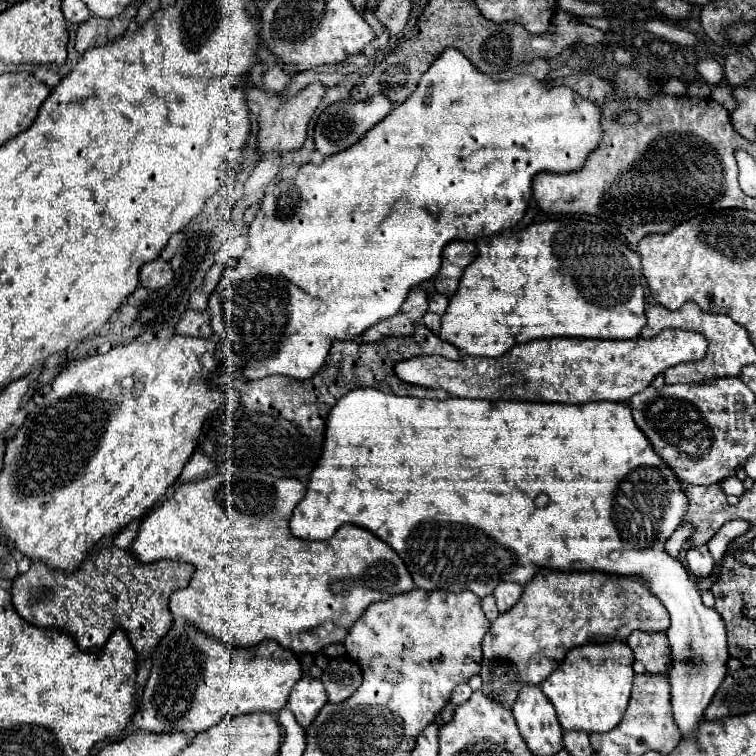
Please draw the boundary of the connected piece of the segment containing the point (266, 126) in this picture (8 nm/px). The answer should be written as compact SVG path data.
M320 83L308 85L306 89L302 89L298 95L286 99L274 93L264 93L256 87L252 87L250 93L246 93L248 97L252 97L258 105L260 105L260 115L258 115L258 137L256 137L256 151L260 153L260 157L264 159L266 155L274 153L288 153L288 151L296 151L304 145L306 139L306 127L308 121L312 117L312 113L316 111L318 103L324 97L324 87Z

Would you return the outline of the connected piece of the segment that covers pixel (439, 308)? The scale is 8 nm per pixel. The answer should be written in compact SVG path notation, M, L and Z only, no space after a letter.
M434 293L434 295L430 297L430 311L442 315L442 313L446 311L446 307L448 307L448 297L446 297L446 295Z

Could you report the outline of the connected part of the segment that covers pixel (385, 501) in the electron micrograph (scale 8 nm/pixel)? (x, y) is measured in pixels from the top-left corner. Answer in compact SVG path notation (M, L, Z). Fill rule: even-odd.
M356 389L346 393L328 413L326 431L324 431L324 453L320 455L320 461L316 463L316 469L312 469L308 479L308 491L304 499L296 505L292 517L290 517L290 533L298 539L310 539L310 541L326 541L330 539L340 525L352 523L356 527L372 531L376 537L380 537L384 543L388 543L406 563L416 587L434 591L472 591L480 599L490 595L496 589L496 583L500 581L512 581L526 585L532 581L532 577L540 569L548 571L602 571L602 573L616 573L616 575L638 575L646 583L646 587L664 603L664 607L670 613L670 629L666 631L670 645L672 645L672 667L668 671L670 685L672 685L672 709L674 719L682 731L682 737L690 737L698 721L702 719L704 709L708 707L708 701L712 701L716 689L726 677L726 661L730 659L728 653L728 641L726 641L726 627L722 617L708 609L702 599L696 585L690 581L688 571L678 559L672 559L662 547L666 539L672 535L676 527L682 525L682 517L688 509L688 499L682 493L680 481L674 477L670 467L658 457L658 453L652 449L644 433L636 427L632 413L626 403L610 403L610 401L598 401L598 403L584 403L584 405L566 405L566 403L528 403L528 401L488 401L488 399L456 399L450 397L446 401L438 399L416 399L416 397L398 397L398 395L384 395L376 389ZM546 493L550 497L550 503L546 507L536 507L534 499Z

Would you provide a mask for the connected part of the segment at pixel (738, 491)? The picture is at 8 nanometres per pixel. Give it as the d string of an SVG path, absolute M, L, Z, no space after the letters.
M726 477L722 483L720 483L720 487L722 487L722 491L726 493L726 495L736 495L736 497L742 497L742 493L744 493L744 487L742 487L742 481L738 479L738 477Z

